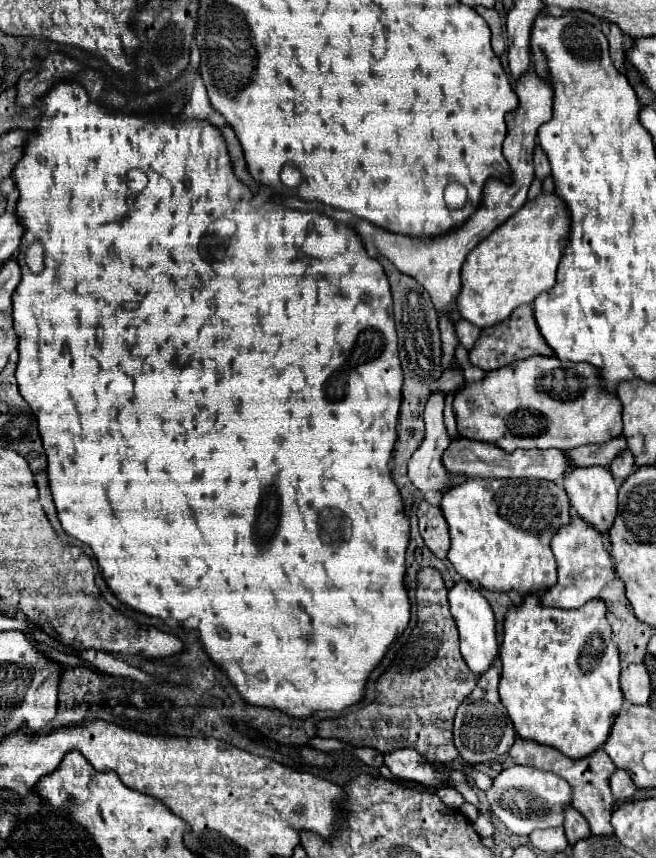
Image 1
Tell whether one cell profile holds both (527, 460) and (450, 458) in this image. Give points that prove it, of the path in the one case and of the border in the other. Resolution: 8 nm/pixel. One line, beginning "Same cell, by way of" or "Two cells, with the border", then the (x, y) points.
Same cell, by way of (474, 466)

